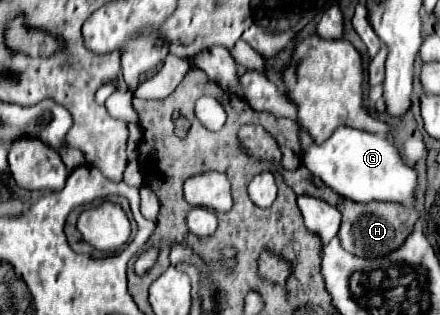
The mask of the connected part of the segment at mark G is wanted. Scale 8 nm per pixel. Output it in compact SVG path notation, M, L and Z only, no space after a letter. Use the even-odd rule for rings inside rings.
M348 126L336 128L334 134L322 144L312 142L304 152L302 164L334 192L354 202L406 202L414 198L416 192L416 172L404 164L392 142L384 136Z

